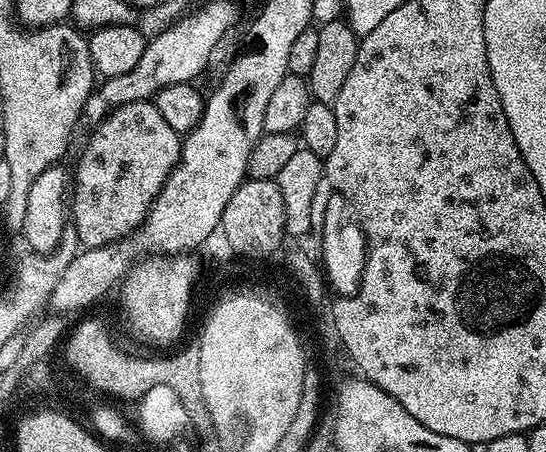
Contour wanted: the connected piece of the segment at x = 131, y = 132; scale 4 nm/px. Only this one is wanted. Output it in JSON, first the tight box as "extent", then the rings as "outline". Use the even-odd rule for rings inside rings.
{"extent":[71,101,183,248],"outline":[[[153,101],[124,103],[123,106],[110,111],[92,131],[93,136],[81,151],[77,175],[75,171],[75,178],[71,183],[71,223],[86,248],[115,243],[126,235],[132,235],[145,222],[151,205],[157,200],[157,194],[165,188],[169,172],[177,168],[183,142],[179,132],[171,129],[167,121],[163,121],[163,113],[159,113],[157,104]]]}

